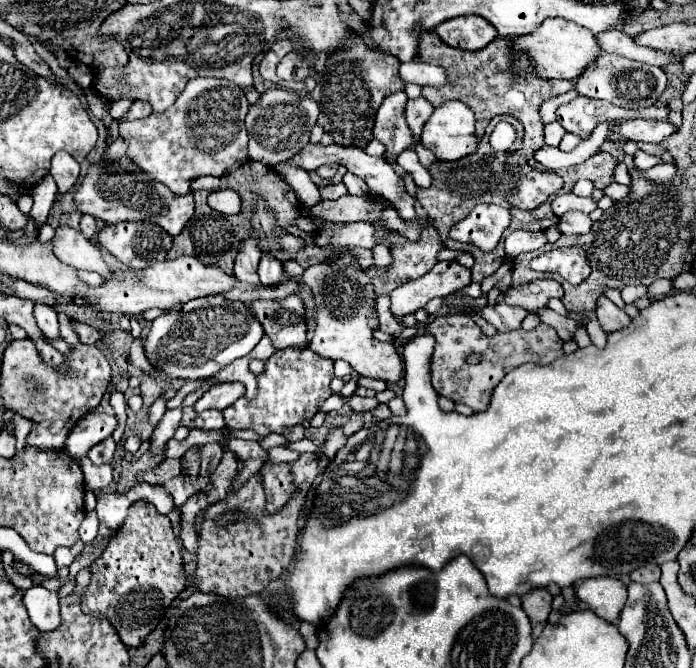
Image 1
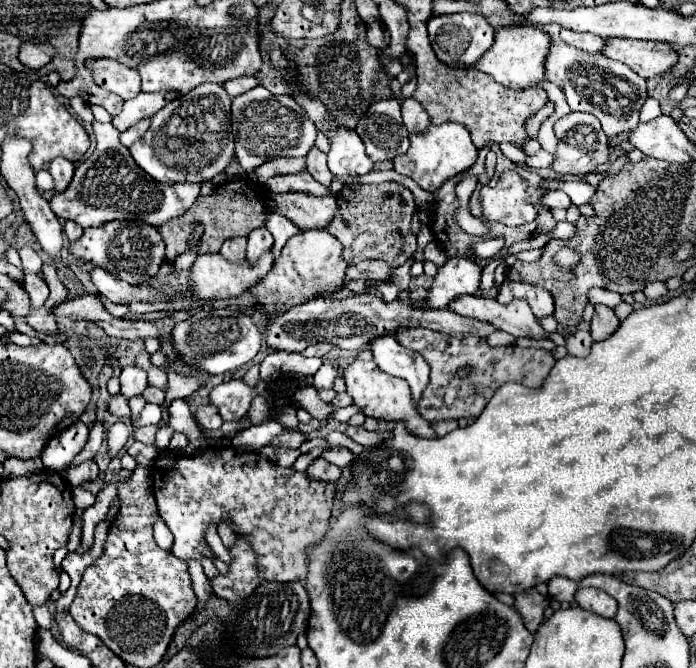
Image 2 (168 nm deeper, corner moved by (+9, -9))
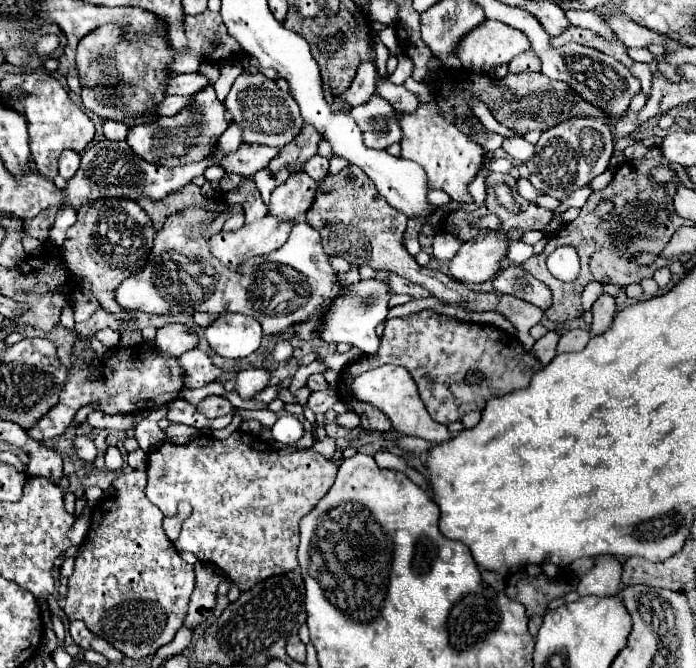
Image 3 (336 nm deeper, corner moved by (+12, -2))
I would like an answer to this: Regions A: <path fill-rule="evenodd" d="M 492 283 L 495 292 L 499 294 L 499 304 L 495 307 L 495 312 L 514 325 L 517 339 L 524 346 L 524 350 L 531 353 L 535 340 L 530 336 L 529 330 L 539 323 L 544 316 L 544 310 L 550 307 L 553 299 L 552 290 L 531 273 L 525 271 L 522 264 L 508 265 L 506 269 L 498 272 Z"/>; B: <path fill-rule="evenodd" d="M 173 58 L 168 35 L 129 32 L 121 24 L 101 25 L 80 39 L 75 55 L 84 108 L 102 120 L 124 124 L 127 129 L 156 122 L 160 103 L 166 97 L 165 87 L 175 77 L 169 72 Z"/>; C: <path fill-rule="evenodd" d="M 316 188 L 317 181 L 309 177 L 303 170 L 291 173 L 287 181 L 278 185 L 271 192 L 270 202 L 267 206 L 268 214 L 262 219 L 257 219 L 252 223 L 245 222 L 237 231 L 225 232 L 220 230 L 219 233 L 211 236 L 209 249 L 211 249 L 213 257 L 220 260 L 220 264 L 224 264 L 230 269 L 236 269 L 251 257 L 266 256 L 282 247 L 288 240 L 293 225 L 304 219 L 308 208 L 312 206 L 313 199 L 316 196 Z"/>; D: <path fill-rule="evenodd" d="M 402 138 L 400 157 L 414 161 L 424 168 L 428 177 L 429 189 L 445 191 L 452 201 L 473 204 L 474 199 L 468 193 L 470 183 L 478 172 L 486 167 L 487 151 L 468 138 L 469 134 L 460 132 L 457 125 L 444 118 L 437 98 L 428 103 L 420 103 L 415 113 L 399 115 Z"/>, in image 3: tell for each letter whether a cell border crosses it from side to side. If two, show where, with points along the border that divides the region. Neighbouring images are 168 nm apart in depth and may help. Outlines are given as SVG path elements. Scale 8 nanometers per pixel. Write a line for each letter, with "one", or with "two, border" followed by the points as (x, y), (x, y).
A: two, border (499, 294), (513, 294), (531, 302), (543, 311)
B: one
C: two, border (268, 214), (280, 219), (297, 220)
D: one

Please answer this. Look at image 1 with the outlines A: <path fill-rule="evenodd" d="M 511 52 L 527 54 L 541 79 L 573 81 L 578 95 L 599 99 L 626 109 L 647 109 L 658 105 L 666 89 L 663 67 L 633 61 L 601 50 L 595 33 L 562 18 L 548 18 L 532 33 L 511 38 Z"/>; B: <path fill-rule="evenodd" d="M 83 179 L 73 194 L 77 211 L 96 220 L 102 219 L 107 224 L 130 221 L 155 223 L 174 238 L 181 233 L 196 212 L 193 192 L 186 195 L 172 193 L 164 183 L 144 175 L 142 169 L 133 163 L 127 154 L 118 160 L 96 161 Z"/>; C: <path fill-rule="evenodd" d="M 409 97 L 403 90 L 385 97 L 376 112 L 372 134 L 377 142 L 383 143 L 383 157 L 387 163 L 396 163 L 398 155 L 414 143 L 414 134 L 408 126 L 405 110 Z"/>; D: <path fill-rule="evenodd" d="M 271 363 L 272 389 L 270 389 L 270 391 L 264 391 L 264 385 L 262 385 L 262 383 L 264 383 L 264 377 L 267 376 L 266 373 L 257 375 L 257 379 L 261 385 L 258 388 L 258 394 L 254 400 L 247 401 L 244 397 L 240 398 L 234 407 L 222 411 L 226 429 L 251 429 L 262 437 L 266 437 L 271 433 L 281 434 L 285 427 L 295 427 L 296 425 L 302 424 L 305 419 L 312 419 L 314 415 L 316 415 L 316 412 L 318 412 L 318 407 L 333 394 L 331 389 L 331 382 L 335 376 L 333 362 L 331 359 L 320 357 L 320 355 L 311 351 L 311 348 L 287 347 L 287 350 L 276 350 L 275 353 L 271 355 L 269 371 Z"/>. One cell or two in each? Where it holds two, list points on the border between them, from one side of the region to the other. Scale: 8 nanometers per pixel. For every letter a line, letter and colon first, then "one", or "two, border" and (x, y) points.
A: two, border (603, 52), (597, 55), (572, 80)
B: one
C: one
D: one

